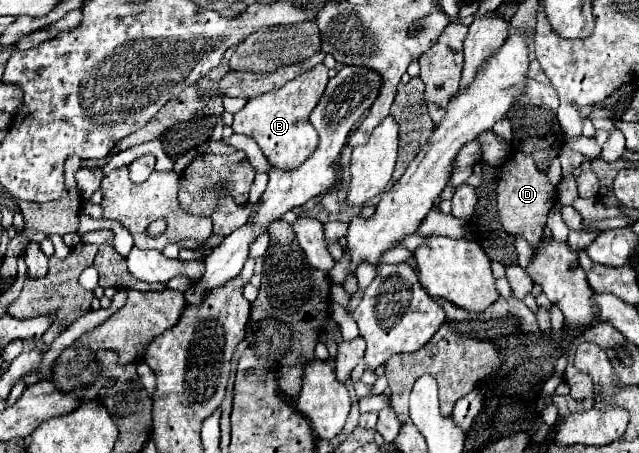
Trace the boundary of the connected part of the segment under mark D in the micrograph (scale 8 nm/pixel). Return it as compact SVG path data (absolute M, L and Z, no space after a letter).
M524 152L510 154L508 162L502 166L502 180L498 184L498 216L506 232L512 236L522 236L530 246L536 246L542 240L548 210L556 200L556 186L552 186L548 182L548 176L536 168L532 156Z

